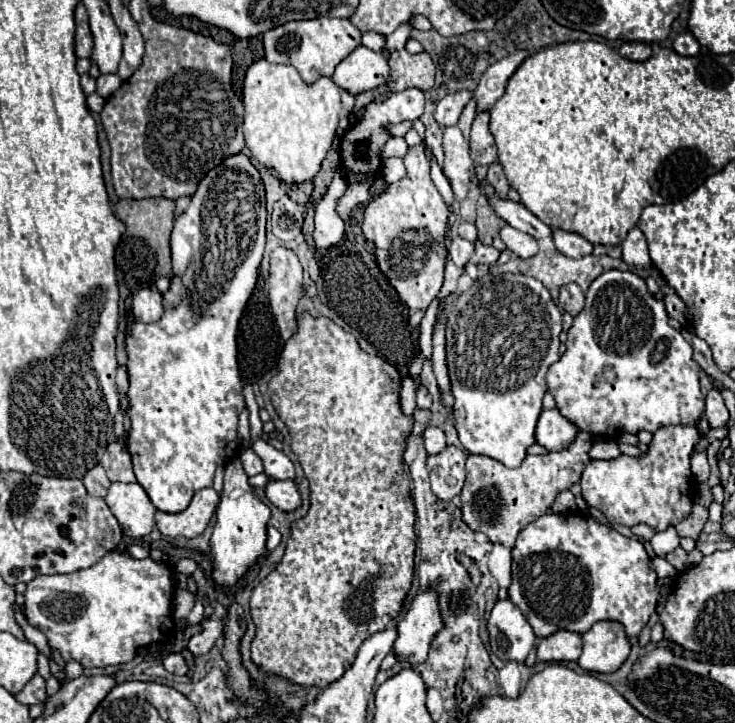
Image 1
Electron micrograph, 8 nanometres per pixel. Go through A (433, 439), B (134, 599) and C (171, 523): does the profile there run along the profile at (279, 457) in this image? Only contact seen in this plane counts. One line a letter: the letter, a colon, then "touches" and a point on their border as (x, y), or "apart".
A: apart
B: apart
C: apart

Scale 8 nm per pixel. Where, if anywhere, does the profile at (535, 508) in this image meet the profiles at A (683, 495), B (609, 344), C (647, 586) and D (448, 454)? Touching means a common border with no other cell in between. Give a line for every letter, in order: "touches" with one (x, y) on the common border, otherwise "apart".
A: touches (583, 470)
B: touches (588, 432)
C: touches (525, 526)
D: touches (465, 474)

